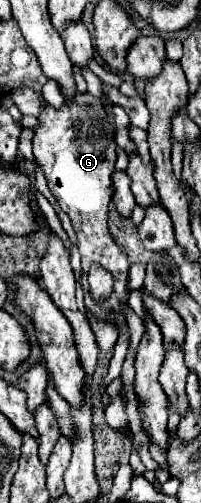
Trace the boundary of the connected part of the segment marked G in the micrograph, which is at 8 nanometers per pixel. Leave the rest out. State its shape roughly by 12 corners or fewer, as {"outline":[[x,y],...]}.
{"outline":[[89,93],[45,103],[33,155],[77,231],[83,279],[115,279],[105,305],[121,311],[129,263],[113,245],[115,129]]}

